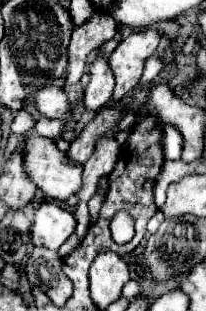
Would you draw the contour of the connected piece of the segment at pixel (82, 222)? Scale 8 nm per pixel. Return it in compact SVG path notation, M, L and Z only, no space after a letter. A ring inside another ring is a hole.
M102 136L100 142L94 148L94 154L88 158L88 162L84 164L84 172L82 172L82 190L78 190L78 204L74 208L74 216L78 218L78 226L74 230L74 234L60 246L58 254L60 258L66 258L66 254L70 254L74 250L74 246L78 246L78 242L86 236L88 232L88 224L90 224L90 212L88 212L88 200L96 194L98 188L98 180L102 176L108 176L118 160L118 152L120 152L120 144L114 138L106 138Z

